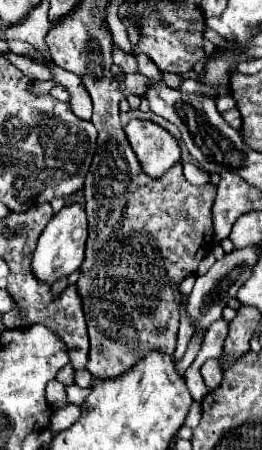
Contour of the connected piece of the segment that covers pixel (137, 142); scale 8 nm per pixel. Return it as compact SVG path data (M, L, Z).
M132 120L124 132L144 174L150 178L162 178L162 174L166 174L180 160L178 142L164 128L152 122Z

